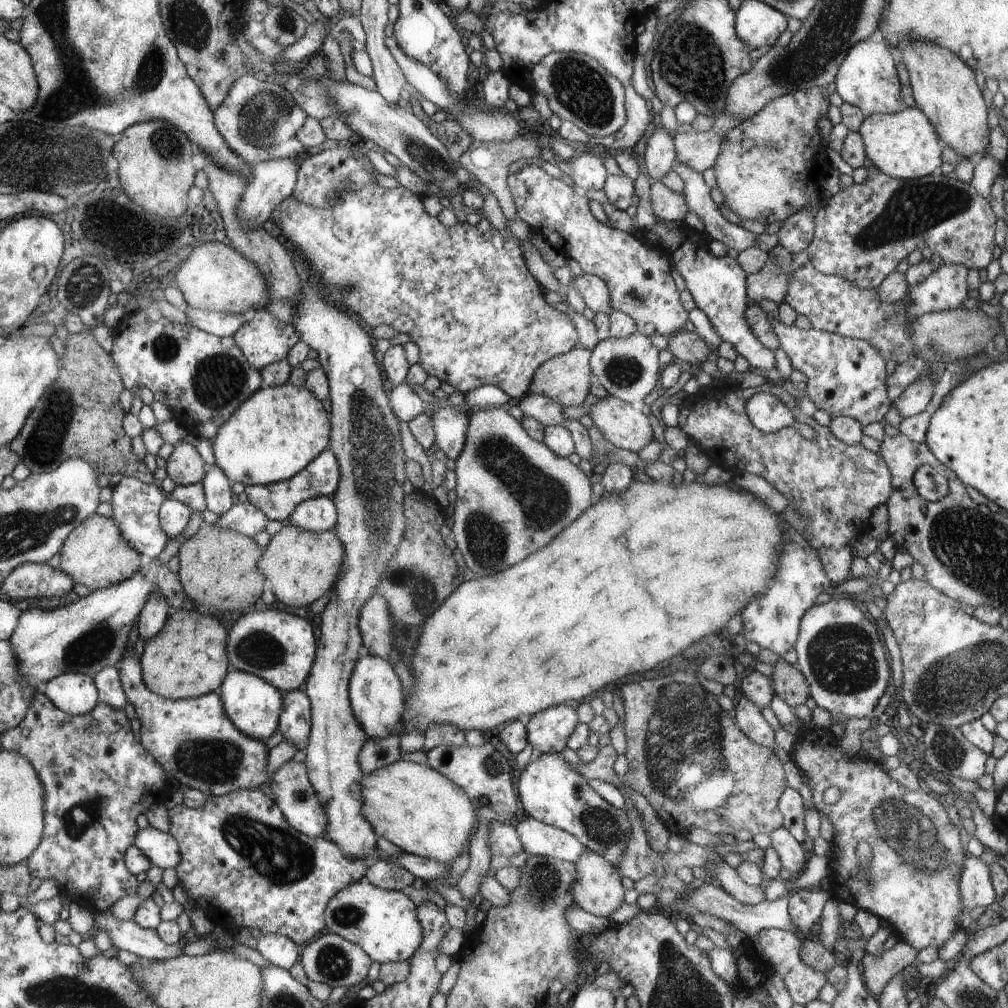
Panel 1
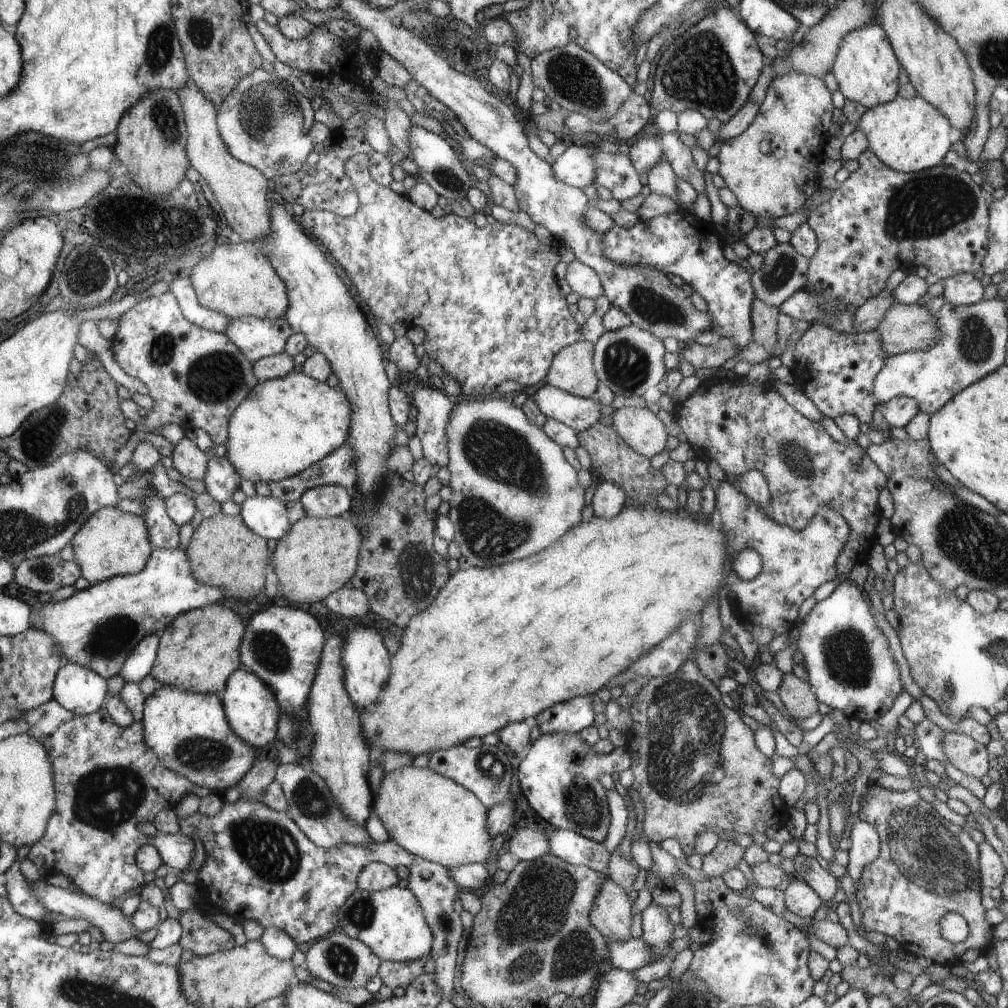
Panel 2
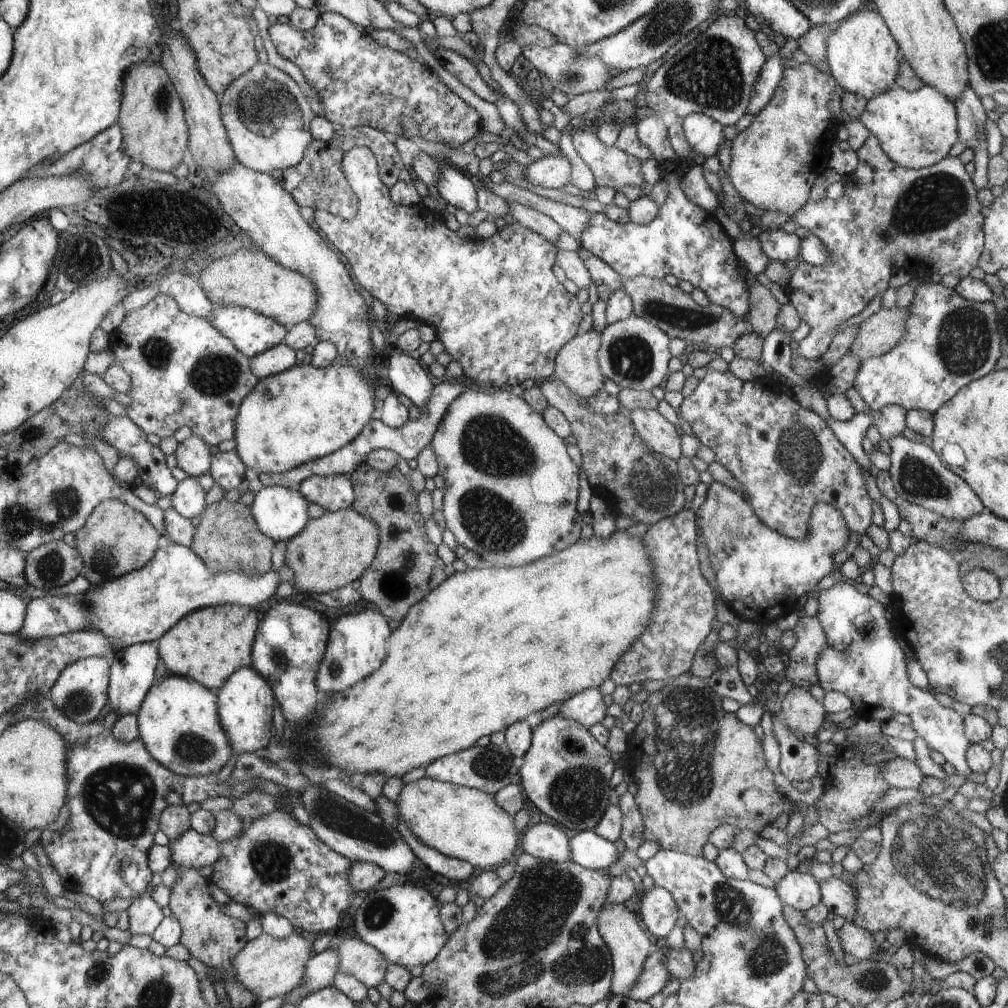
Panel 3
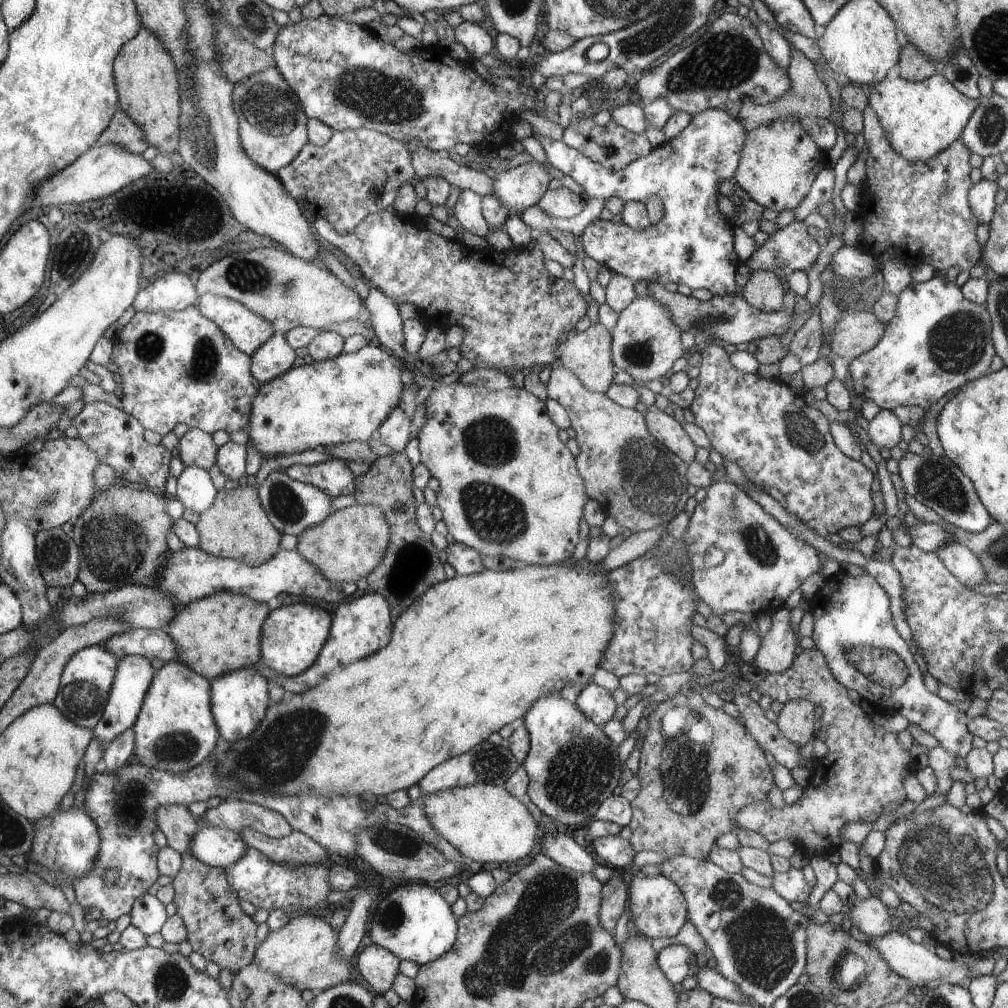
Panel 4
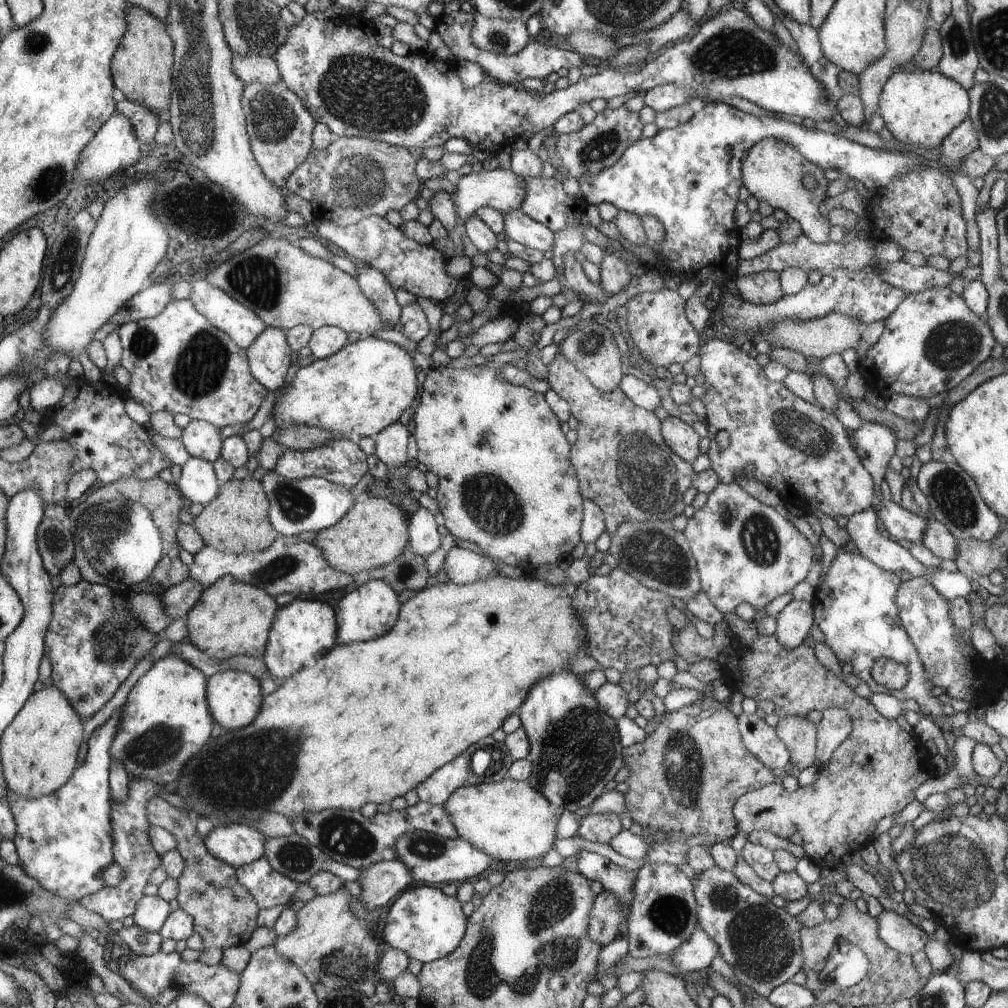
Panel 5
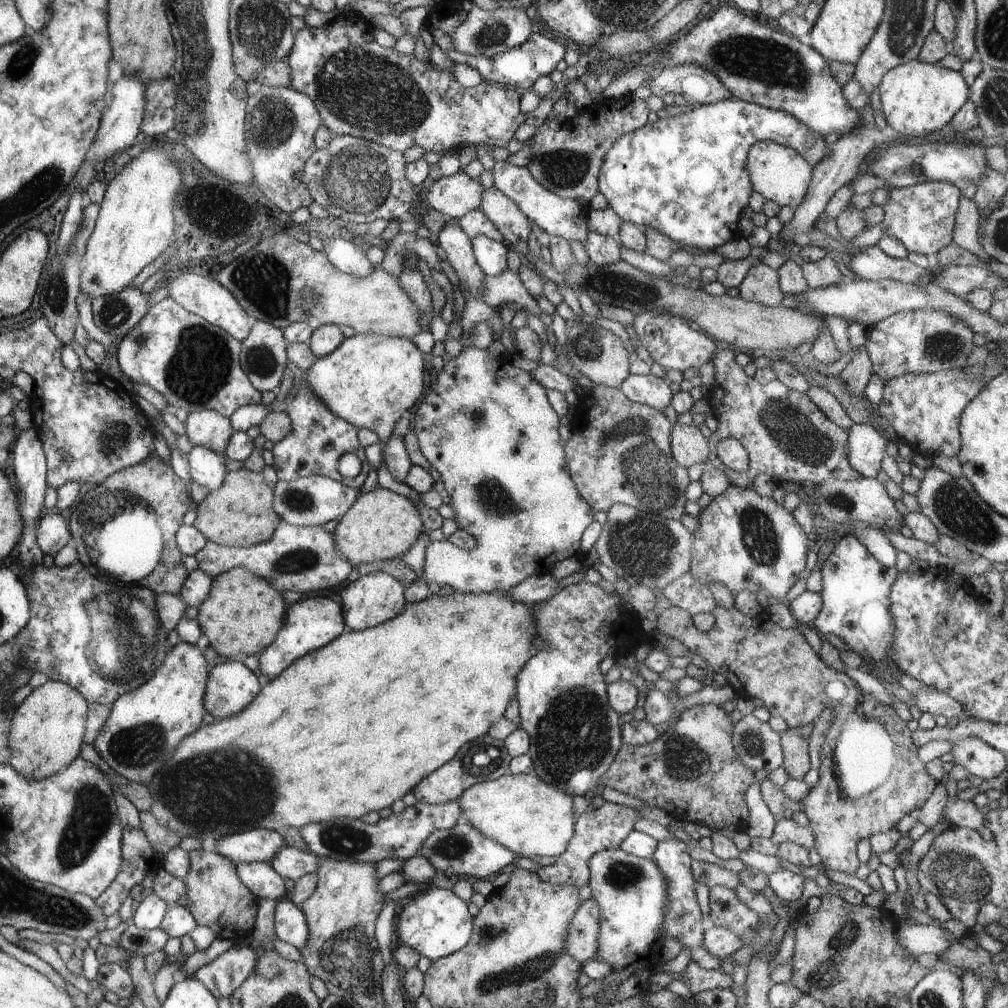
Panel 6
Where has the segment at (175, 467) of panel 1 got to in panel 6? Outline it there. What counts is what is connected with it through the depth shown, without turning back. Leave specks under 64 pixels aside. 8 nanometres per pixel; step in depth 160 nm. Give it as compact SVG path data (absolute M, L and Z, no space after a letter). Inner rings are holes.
M213 410L189 413L185 425L185 435L192 446L206 447L221 455L225 454L234 434L228 416L221 415Z

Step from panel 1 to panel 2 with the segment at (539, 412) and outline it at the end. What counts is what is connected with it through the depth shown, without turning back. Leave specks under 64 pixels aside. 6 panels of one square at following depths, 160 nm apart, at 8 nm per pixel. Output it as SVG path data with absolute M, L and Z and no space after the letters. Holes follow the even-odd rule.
M547 382L529 391L532 401L547 419L553 419L576 432L598 424L601 410L596 398L582 399L552 387Z

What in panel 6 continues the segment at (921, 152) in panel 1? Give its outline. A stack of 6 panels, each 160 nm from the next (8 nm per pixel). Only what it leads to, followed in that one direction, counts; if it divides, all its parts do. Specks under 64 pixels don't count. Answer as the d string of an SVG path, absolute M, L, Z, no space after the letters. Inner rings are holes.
M917 58L889 70L878 90L889 130L906 137L921 138L942 130L969 100L969 86L960 71L953 71Z

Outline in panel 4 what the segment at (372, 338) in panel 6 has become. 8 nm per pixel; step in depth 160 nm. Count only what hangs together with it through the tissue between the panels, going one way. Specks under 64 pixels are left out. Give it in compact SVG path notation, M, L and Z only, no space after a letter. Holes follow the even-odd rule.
M365 346L354 353L340 353L334 358L325 361L313 361L312 364L305 364L304 366L296 367L295 369L288 370L282 376L276 377L274 381L262 384L258 396L254 398L251 420L246 431L248 433L248 442L246 448L252 446L258 450L263 458L279 457L280 455L289 455L292 453L301 453L304 451L313 451L316 449L324 449L345 442L352 441L368 441L369 436L387 420L392 410L394 410L400 400L400 394L406 389L406 383L402 384L402 360L397 359L392 353L388 352L384 347L378 346Z

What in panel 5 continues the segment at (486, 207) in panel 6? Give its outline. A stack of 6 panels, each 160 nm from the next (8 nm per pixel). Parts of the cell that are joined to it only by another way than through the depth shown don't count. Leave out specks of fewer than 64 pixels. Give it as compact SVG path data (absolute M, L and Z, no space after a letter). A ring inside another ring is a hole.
M518 209L502 214L506 220L504 236L514 247L535 248L542 252L553 249L554 232L547 226Z

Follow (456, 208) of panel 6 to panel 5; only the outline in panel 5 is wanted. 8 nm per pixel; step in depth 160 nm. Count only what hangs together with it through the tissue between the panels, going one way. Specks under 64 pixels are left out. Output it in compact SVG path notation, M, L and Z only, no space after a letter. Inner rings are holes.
M498 167L493 171L480 171L470 173L460 178L455 186L456 204L462 220L466 220L470 215L474 215L482 207L492 207L501 213L511 213L520 210L522 201L526 198L527 178L518 175L511 168Z

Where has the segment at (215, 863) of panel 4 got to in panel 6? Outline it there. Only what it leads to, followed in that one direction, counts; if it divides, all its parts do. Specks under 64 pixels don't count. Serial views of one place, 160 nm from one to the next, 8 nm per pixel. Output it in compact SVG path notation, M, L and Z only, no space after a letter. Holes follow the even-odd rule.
M252 829L219 838L214 851L235 865L242 865L268 861L286 844L286 835L279 831Z

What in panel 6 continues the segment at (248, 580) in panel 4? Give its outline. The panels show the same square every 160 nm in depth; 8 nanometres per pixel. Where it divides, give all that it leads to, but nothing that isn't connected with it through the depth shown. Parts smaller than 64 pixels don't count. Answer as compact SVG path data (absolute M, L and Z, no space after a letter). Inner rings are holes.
M279 522L274 536L270 540L249 547L227 547L207 541L204 548L195 554L198 569L212 578L217 578L230 569L244 567L255 575L266 579L276 590L294 590L302 592L320 592L346 582L348 574L354 570L352 562L339 554L334 534L325 532L321 526L299 527Z

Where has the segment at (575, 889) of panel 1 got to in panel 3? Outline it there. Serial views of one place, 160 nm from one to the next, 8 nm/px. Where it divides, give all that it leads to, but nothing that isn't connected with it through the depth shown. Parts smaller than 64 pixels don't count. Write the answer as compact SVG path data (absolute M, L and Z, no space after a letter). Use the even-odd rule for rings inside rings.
M625 903L605 904L598 913L597 927L602 940L611 952L613 966L612 995L623 996L623 994L629 993L633 989L634 983L641 975L644 961L653 951L657 950L657 947L650 942L650 938L642 930L637 914L630 910Z

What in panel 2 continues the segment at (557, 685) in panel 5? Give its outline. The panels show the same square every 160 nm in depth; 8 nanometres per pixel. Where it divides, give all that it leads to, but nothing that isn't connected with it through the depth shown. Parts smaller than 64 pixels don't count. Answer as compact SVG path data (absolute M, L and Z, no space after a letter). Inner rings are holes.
M555 733L550 735L541 735L538 740L530 744L528 755L524 760L520 760L519 781L522 795L526 797L532 810L538 814L542 820L556 829L564 831L573 831L575 834L595 841L604 843L609 832L611 824L611 815L609 814L609 805L607 804L606 792L599 777L603 773L620 773L631 769L632 760L626 746L616 747L608 755L598 755L584 740L580 739L578 734L570 735L567 733Z

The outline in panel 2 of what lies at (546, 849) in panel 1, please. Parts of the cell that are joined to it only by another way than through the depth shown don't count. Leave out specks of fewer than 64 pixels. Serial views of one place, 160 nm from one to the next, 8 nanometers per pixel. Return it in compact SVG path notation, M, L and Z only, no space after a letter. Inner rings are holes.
M561 829L545 834L549 850L553 856L570 865L579 865L591 870L606 873L610 852L600 843L589 840L573 831Z

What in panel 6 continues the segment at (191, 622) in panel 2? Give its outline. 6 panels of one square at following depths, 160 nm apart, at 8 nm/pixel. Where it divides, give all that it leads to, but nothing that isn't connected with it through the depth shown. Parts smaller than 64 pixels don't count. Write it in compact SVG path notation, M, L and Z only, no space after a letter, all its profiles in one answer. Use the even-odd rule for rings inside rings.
M236 567L213 578L207 597L200 603L197 621L212 650L234 661L238 654L256 656L270 646L282 629L286 612L280 591L247 568Z

